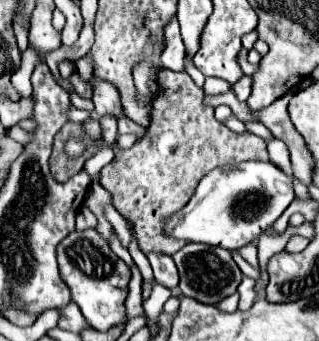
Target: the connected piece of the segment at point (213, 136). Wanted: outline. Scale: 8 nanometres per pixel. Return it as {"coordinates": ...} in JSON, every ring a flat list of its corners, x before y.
{"coordinates":[[161,70,159,80,163,86,161,96,155,100,155,112,151,116,151,126,147,128,147,136,131,146,129,150,119,150,117,144,113,144,115,150,115,162,107,164,101,170,101,186,111,192,113,206,135,224,135,234,139,240,139,248,149,252,161,252,173,256,177,250,181,250,185,244,181,240,171,240,171,236,163,236,163,218,167,218,171,212,177,212,187,204,191,198,191,192,195,192,199,180,219,166,235,166,245,160,269,160,265,140,255,134,237,134,215,120,213,108,203,104,203,90,195,86,191,76,187,72,171,72]]}

